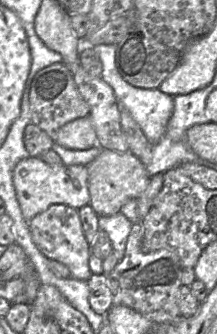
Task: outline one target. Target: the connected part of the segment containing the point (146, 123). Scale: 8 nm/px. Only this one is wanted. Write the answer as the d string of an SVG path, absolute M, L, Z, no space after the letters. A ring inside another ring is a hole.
M106 44L93 46L101 63L101 78L111 86L121 109L127 110L141 128L148 142L154 146L164 137L168 122L174 109L174 97L157 89L140 89L128 84L118 72L116 66L117 45Z

